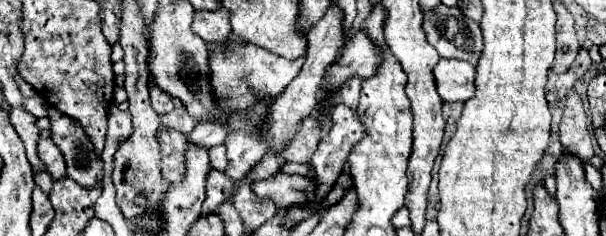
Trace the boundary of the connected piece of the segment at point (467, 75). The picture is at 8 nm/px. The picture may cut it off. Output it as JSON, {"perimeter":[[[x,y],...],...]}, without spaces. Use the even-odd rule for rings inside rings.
{"perimeter":[[[440,58],[440,62],[434,68],[438,94],[444,102],[466,102],[474,96],[474,74],[476,68],[462,60],[446,60]]]}

